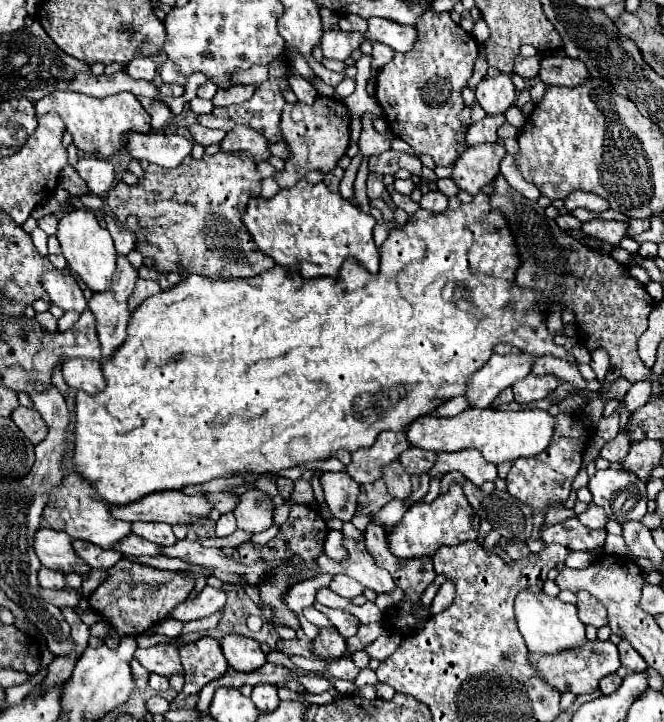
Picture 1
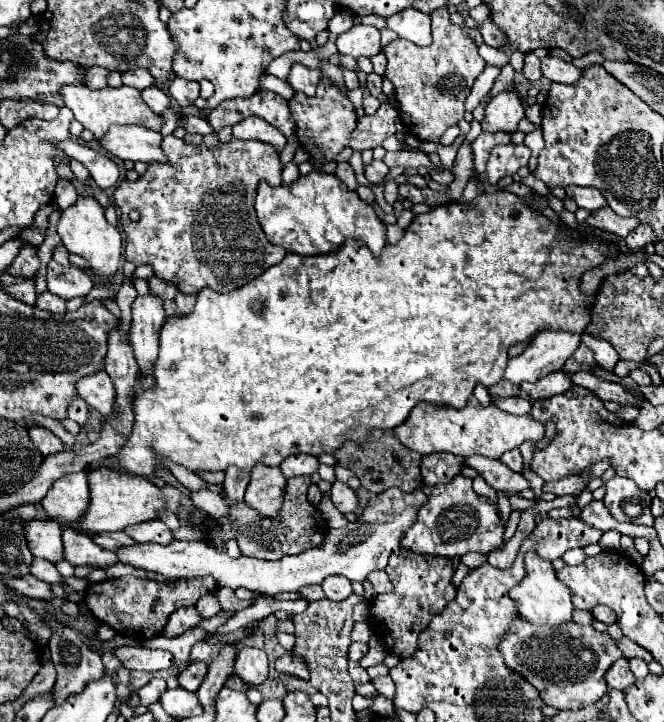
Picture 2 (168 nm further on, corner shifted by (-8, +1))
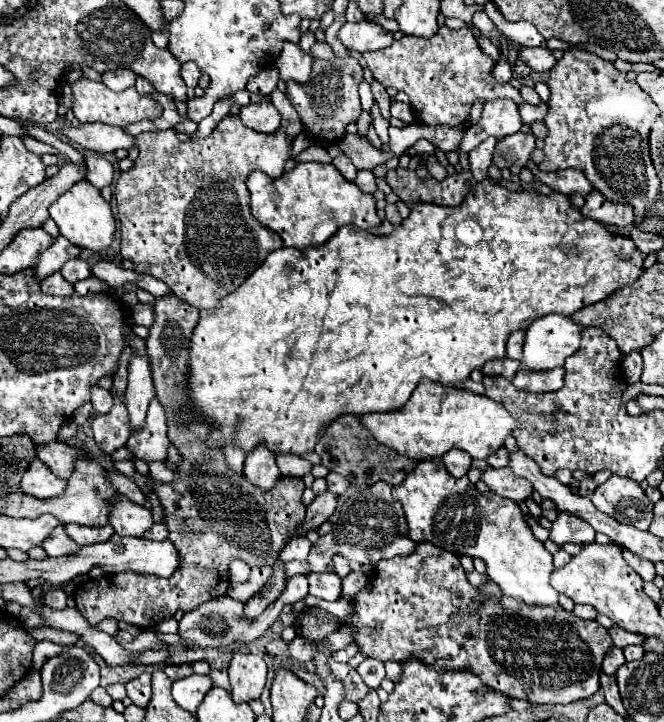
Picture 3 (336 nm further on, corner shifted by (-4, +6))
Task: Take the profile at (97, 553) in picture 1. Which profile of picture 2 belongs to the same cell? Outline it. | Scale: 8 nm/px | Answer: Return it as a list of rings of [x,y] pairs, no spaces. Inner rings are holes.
[[[69,528],[63,530],[63,550],[65,550],[65,560],[71,562],[73,566],[91,564],[91,566],[107,568],[117,562],[115,552],[103,550],[101,546],[93,544],[89,536],[69,530]]]

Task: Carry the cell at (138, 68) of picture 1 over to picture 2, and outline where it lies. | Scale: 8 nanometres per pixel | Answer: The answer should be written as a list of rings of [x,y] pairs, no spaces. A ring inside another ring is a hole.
[[[129,70],[121,74],[121,78],[123,78],[123,86],[133,86],[137,90],[145,90],[147,86],[153,84],[153,76],[147,70]]]

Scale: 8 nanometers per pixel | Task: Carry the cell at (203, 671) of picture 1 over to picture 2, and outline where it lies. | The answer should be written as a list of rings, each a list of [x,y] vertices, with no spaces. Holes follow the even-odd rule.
[[[193,662],[177,676],[177,680],[179,680],[179,686],[183,686],[191,692],[197,692],[205,674],[207,674],[207,664],[205,662]]]

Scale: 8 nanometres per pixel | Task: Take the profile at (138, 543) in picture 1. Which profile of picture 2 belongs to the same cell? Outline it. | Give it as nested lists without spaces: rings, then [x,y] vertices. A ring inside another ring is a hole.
[[[109,532],[109,534],[97,534],[93,536],[93,542],[97,542],[97,546],[107,548],[107,550],[117,550],[119,546],[131,546],[135,544],[125,532]]]

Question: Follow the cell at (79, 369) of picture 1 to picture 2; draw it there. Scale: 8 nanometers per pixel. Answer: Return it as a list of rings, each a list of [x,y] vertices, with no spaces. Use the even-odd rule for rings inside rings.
[[[101,370],[93,376],[81,378],[81,382],[77,384],[77,392],[99,414],[109,416],[113,412],[115,388],[113,388],[113,382],[111,382],[109,374],[105,374],[105,370]]]

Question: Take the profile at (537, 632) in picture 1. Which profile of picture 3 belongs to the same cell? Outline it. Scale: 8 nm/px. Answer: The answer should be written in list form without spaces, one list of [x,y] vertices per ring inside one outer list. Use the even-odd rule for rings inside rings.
[[[439,459],[421,461],[399,487],[393,487],[393,497],[403,505],[411,541],[429,541],[441,549],[449,549],[455,555],[481,557],[487,563],[487,577],[499,585],[503,595],[525,601],[527,605],[559,605],[559,593],[549,583],[549,575],[553,571],[553,557],[543,547],[543,543],[533,537],[515,501],[509,501],[493,491],[479,493],[467,477],[455,479],[453,475],[445,473],[445,467],[439,463]]]

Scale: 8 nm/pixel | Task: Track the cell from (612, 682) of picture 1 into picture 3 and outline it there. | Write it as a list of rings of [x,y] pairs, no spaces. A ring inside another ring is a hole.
[[[611,647],[609,653],[605,655],[605,661],[603,661],[603,673],[607,675],[615,675],[615,671],[625,663],[625,657],[623,657],[623,651],[619,647]]]

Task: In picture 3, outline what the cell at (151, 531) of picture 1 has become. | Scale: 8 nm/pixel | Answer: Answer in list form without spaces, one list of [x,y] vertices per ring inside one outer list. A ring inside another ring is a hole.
[[[121,497],[121,499],[117,499],[117,503],[109,515],[109,523],[113,525],[117,535],[143,537],[153,527],[153,517],[145,507],[135,505],[129,499]]]

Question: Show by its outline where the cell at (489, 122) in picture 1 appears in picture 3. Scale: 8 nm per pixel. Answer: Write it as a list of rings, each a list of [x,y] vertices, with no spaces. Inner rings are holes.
[[[487,137],[487,141],[483,141],[481,145],[477,145],[471,153],[469,153],[469,165],[471,165],[471,173],[477,181],[483,181],[487,177],[487,169],[491,165],[491,155],[495,149],[497,139],[495,137]]]

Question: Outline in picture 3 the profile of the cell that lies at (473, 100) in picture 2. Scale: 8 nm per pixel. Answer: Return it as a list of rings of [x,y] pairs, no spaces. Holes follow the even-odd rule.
[[[473,29],[473,33],[475,33],[475,37],[479,39],[479,47],[481,47],[481,51],[489,57],[489,59],[493,59],[493,61],[499,61],[499,57],[501,57],[501,53],[499,53],[499,49],[491,43],[491,41],[487,41],[487,39],[483,39],[481,37],[481,33],[477,31],[477,29]]]

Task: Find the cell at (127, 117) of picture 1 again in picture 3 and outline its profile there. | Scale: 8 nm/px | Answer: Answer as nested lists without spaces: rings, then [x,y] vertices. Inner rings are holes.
[[[79,79],[71,85],[73,89],[73,113],[81,123],[107,123],[107,125],[121,125],[127,127],[131,123],[143,121],[143,119],[157,119],[161,115],[161,105],[153,99],[153,97],[143,97],[137,93],[135,87],[129,87],[121,93],[115,93],[111,89],[107,89],[107,85],[97,83],[97,81],[89,81],[89,79]]]

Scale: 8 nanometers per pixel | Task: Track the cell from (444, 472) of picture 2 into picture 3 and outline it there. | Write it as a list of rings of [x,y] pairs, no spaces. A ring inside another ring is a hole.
[[[451,449],[449,453],[445,453],[445,455],[441,457],[441,461],[443,461],[445,469],[447,469],[453,477],[463,477],[463,475],[469,471],[469,467],[471,467],[471,457],[469,457],[469,453],[459,451],[459,449]]]

